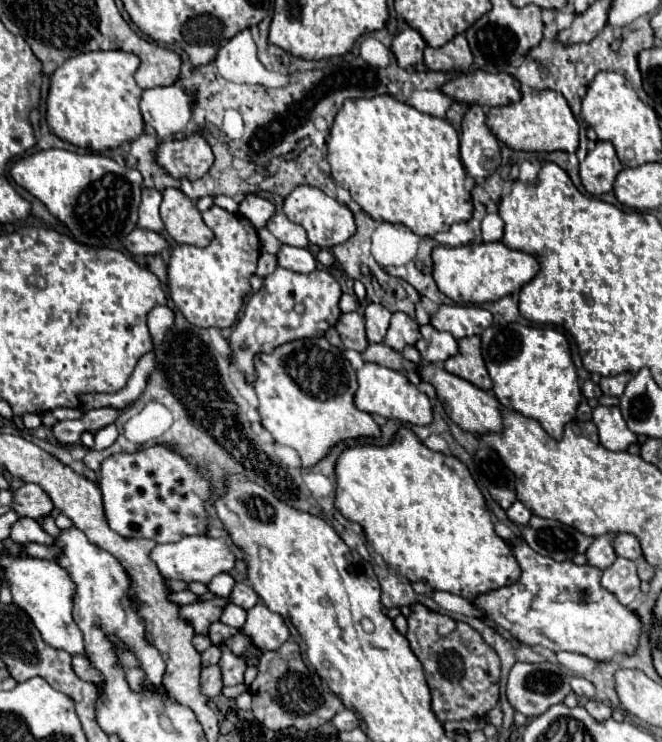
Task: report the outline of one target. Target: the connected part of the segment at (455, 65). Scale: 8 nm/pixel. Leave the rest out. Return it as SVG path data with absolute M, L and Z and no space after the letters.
M456 35L444 47L426 47L424 49L424 63L432 71L464 71L472 65L472 53L464 35Z

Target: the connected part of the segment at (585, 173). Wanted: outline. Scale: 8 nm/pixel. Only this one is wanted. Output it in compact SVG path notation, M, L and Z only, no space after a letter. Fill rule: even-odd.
M598 141L586 159L580 163L580 179L590 195L602 195L612 191L614 179L622 171L622 163L616 155L614 145L608 141Z

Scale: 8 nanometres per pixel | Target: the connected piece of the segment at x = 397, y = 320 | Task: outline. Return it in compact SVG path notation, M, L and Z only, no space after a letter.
M402 311L394 313L392 321L390 321L390 327L386 331L384 343L388 347L392 347L394 351L402 351L406 345L414 345L418 339L420 339L418 323Z

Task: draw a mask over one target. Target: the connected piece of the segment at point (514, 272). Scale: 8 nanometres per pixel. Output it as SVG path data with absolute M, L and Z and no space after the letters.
M496 241L496 243L468 243L462 247L434 247L432 249L432 277L438 285L438 289L450 297L454 303L460 305L480 305L480 303L490 303L490 301L498 301L506 295L512 295L516 291L520 291L540 269L538 261L524 253L524 251L516 251L516 249L508 249L504 243Z

